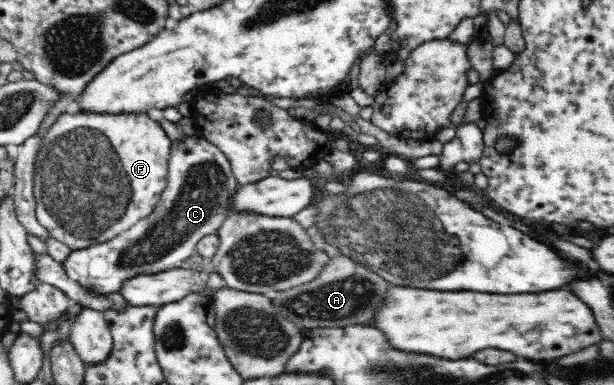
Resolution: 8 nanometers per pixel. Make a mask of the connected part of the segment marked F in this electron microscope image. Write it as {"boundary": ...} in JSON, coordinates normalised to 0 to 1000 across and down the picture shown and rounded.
{"boundary":[[[127,286],[99,291],[91,312],[73,338],[67,353],[65,379],[59,392],[54,452],[54,506],[57,509],[57,558],[62,577],[78,600],[81,616],[96,623],[112,639],[116,652],[130,649],[147,636],[176,629],[187,613],[212,597],[225,574],[233,571],[251,551],[251,540],[261,525],[261,509],[274,478],[274,416],[280,400],[280,364],[270,351],[270,340],[261,314],[249,312],[239,291],[160,291],[153,286]]]}

